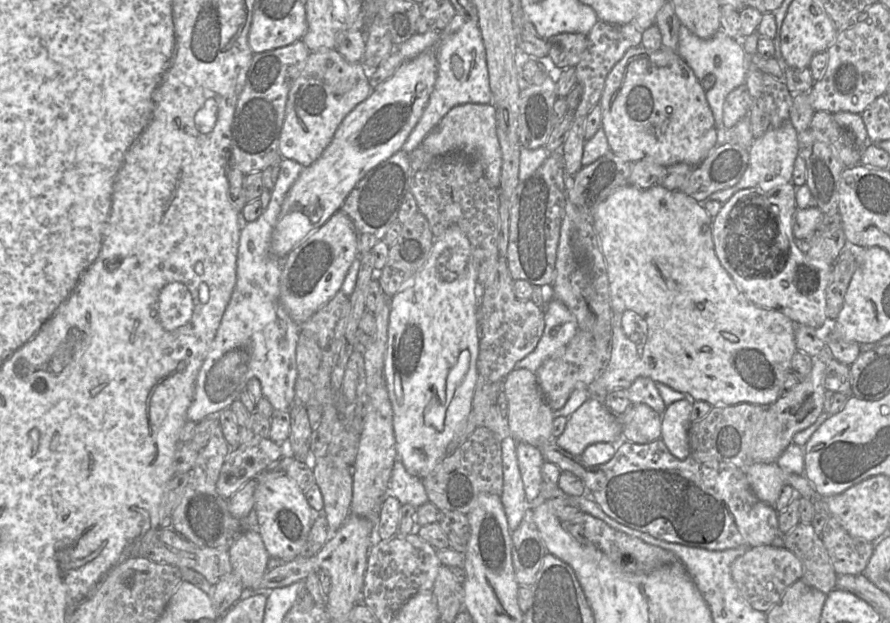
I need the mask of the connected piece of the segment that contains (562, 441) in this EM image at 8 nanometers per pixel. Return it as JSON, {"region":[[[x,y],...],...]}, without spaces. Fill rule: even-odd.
{"region":[[[589,398],[569,417],[564,431],[555,441],[565,451],[580,457],[585,448],[598,442],[607,442],[618,445],[623,439],[621,417],[608,409],[604,401]]]}

